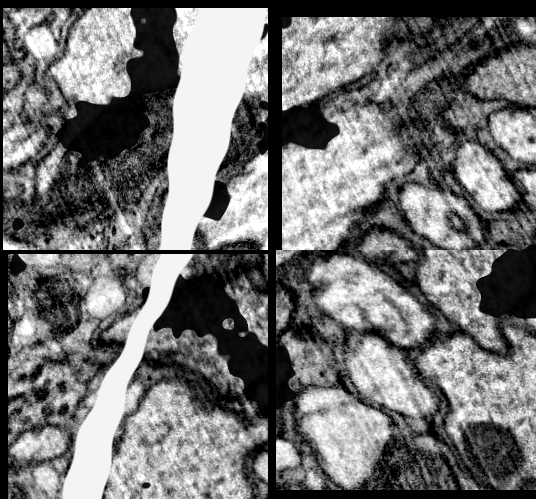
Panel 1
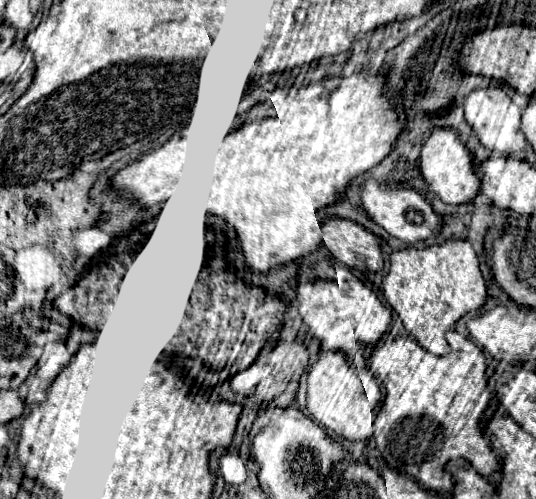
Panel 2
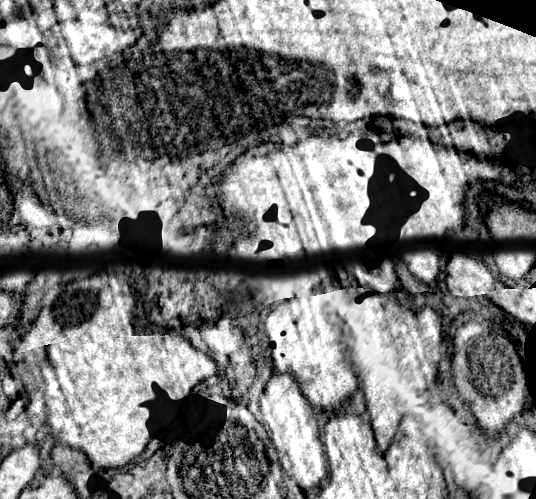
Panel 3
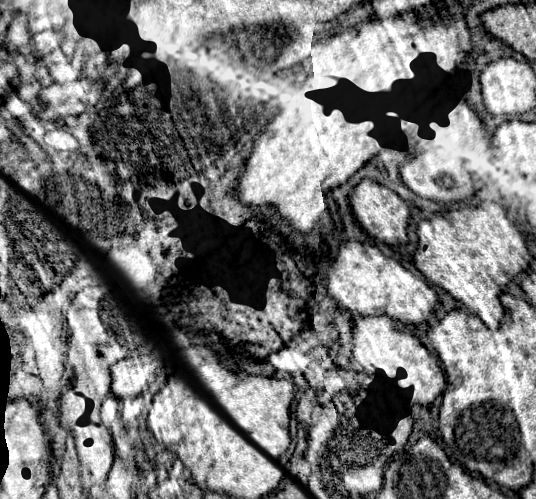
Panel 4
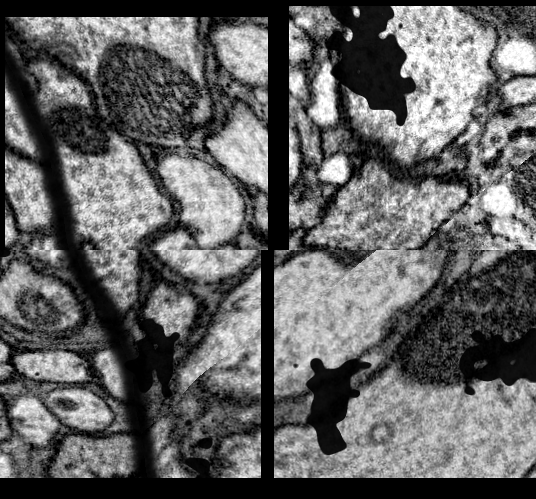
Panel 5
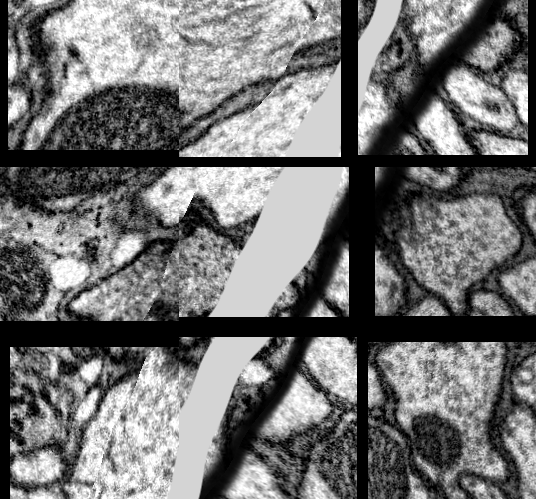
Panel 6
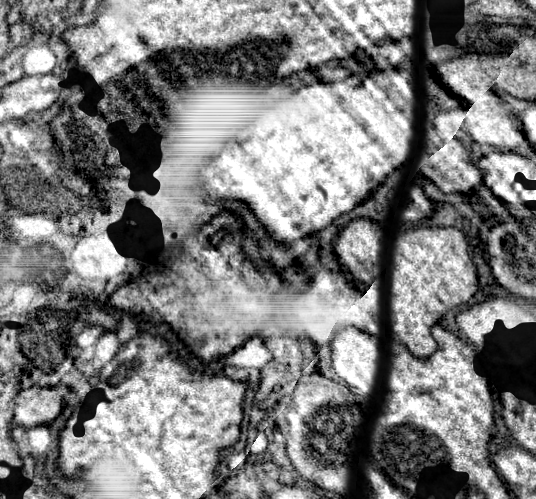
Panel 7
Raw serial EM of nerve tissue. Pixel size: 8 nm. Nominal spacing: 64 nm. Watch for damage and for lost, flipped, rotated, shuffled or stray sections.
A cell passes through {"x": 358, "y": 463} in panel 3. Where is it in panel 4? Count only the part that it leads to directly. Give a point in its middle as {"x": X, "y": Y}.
{"x": 503, "y": 397}

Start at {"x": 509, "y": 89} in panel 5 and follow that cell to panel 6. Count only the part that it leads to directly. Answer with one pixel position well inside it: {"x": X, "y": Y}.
{"x": 34, "y": 469}

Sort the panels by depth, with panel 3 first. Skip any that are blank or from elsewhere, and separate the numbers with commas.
3, 4, 7, 2, 1, 6, 5

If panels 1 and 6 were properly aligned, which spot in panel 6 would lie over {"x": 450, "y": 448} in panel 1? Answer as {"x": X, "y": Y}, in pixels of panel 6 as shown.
{"x": 403, "y": 441}

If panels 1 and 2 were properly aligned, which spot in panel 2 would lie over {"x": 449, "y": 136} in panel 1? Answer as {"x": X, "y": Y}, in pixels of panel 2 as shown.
{"x": 418, "y": 121}

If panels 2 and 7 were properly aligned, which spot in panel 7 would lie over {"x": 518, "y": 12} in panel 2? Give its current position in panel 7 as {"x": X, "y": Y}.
{"x": 487, "y": 38}

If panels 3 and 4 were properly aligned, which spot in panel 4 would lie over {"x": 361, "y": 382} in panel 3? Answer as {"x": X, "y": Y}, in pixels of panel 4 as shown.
{"x": 448, "y": 290}

